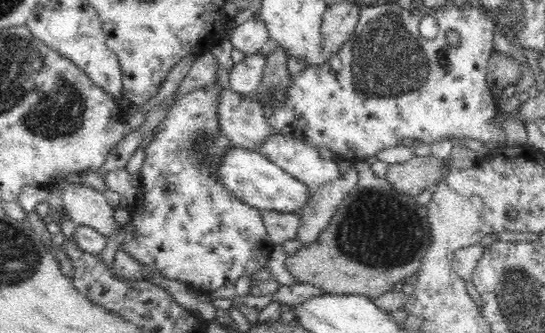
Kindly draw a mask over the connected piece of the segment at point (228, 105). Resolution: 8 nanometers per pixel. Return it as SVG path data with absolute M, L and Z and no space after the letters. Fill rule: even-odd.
M219 64L217 70L218 90L222 90L219 96L219 127L221 133L227 136L233 147L243 147L250 151L255 151L257 146L261 146L269 136L275 135L275 129L271 127L271 123L267 121L267 117L263 115L263 107L255 102L251 96L241 95L233 92L230 84L230 70Z

